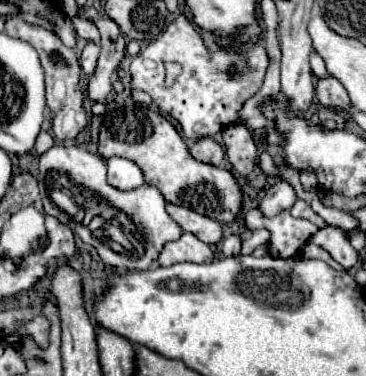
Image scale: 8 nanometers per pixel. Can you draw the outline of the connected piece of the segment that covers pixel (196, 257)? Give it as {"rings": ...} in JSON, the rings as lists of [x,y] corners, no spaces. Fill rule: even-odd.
{"rings":[[[183,233],[179,241],[167,243],[157,259],[159,265],[173,265],[173,263],[181,263],[181,261],[191,261],[191,263],[211,263],[215,259],[213,249],[199,241],[195,235],[191,233]]]}

